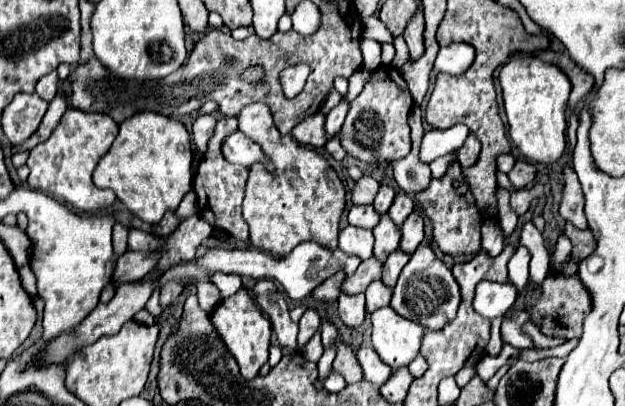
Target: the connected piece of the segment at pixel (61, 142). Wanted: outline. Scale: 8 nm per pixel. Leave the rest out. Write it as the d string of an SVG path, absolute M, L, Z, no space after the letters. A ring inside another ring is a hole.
M69 108L63 114L59 126L51 132L51 136L29 152L27 166L29 166L31 174L27 178L27 184L49 196L63 200L77 212L91 214L91 212L111 206L117 198L115 192L97 188L93 184L91 176L93 176L93 170L97 168L99 160L111 148L111 144L117 136L117 128L119 128L117 122L109 114L83 112L83 110Z

